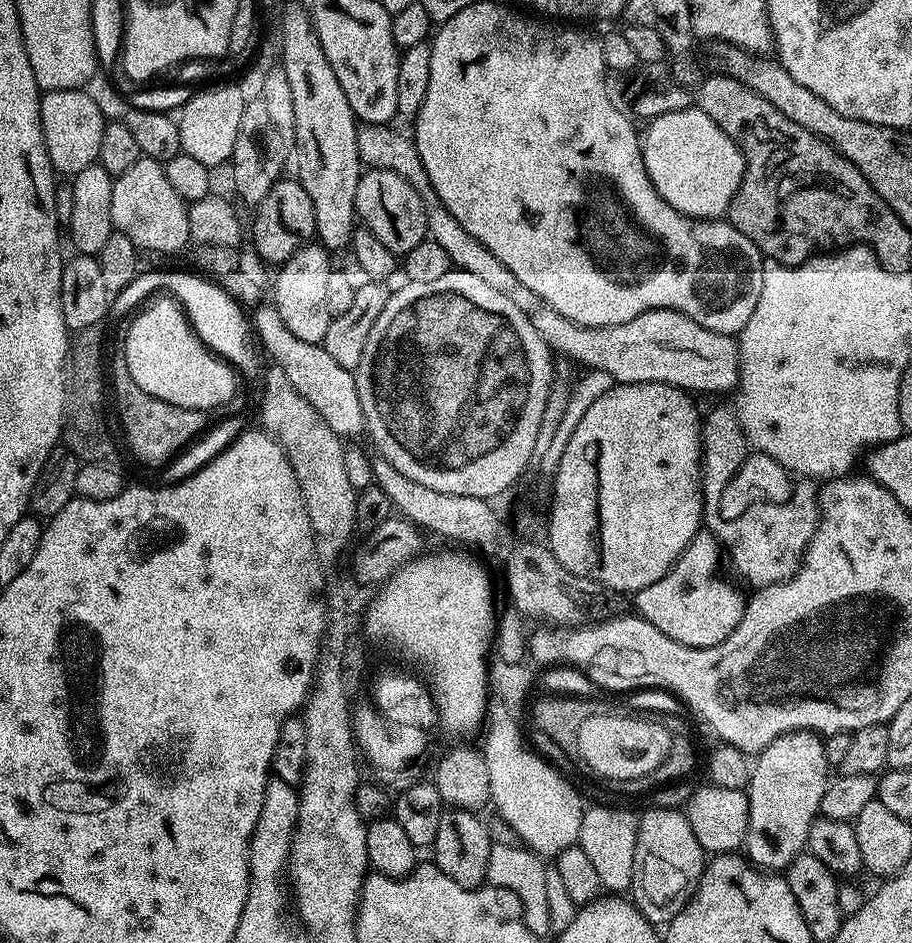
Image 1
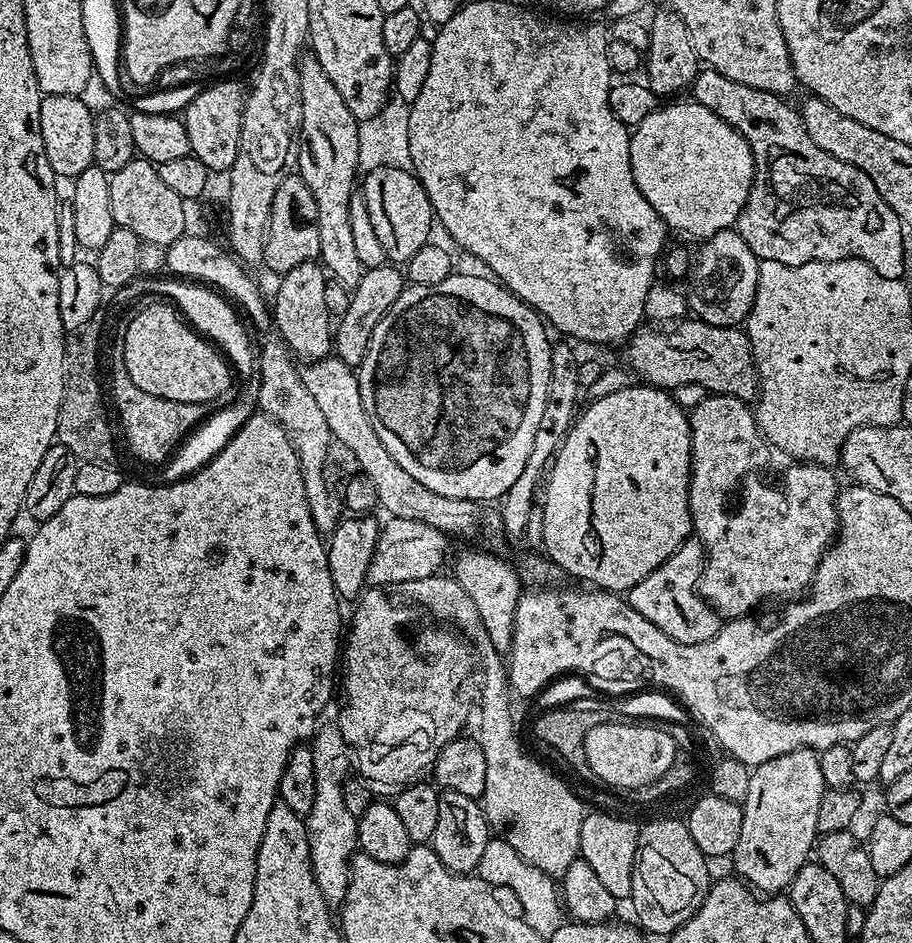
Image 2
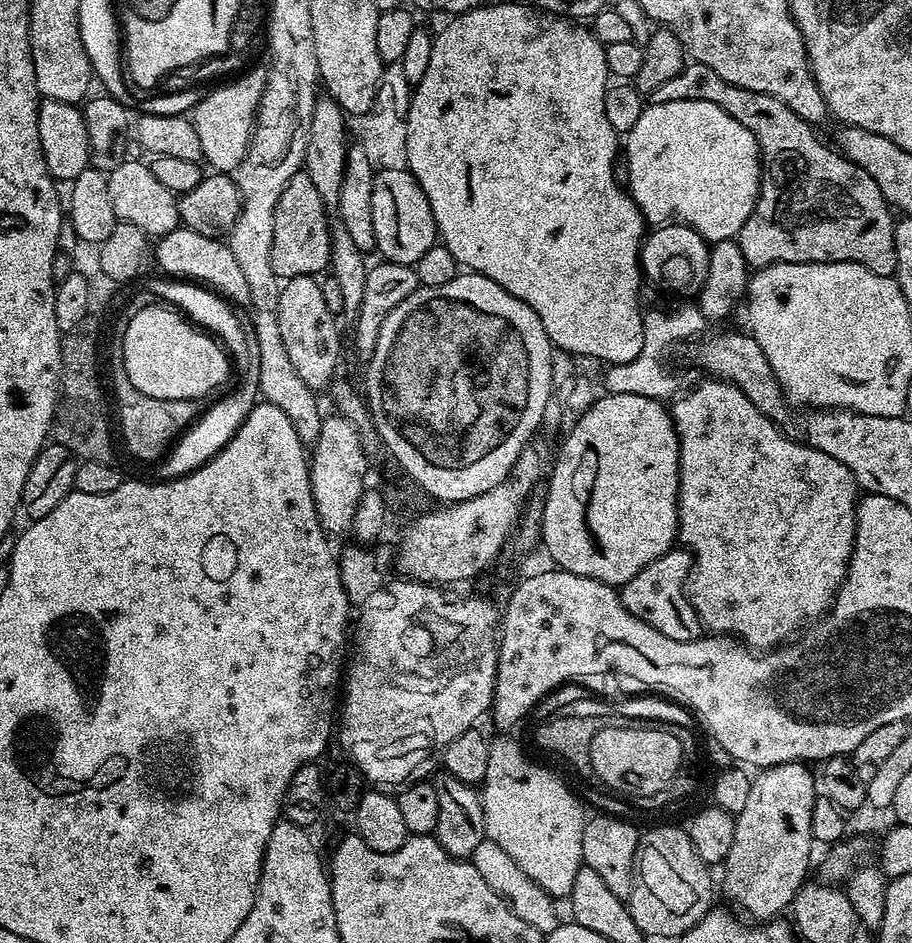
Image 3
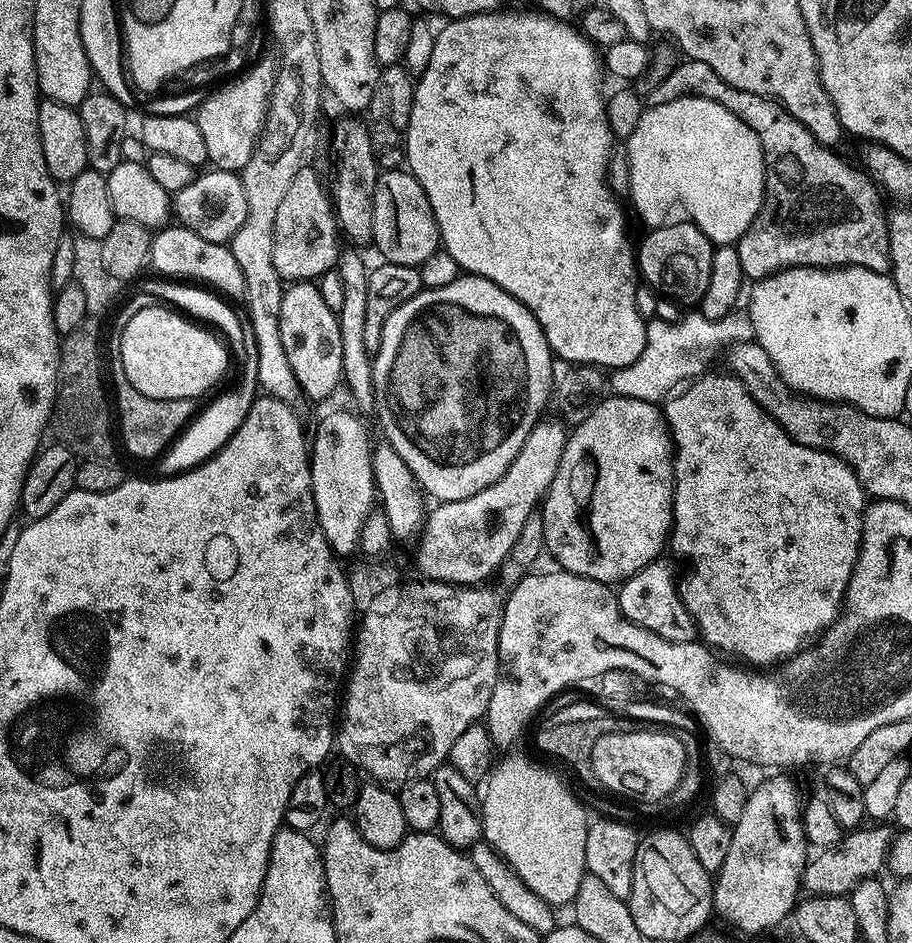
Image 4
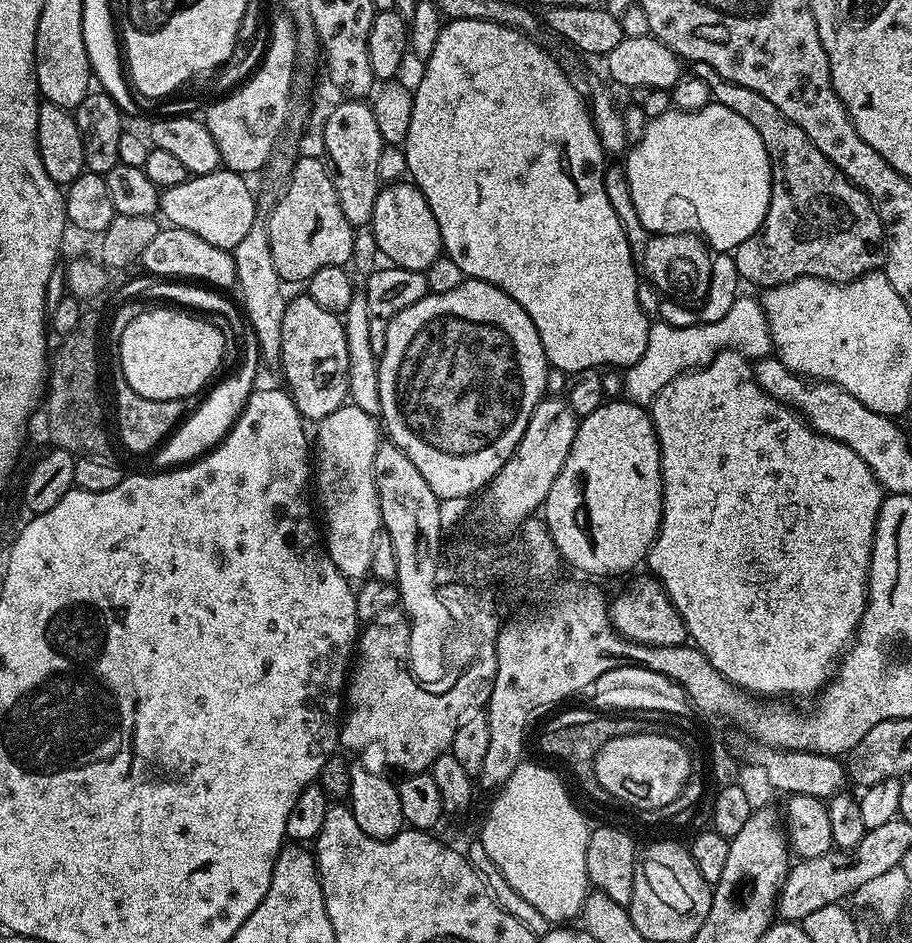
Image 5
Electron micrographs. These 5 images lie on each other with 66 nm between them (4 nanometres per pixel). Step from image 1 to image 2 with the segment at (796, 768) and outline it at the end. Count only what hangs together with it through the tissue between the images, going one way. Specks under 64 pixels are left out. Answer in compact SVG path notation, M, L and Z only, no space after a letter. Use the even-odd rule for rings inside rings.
M799 748L782 754L770 762L762 762L751 769L750 790L742 801L742 834L738 834L731 863L736 863L735 875L760 894L780 894L792 883L794 874L809 863L818 839L818 806L822 806L822 794L826 790L822 778L820 757L811 748Z

